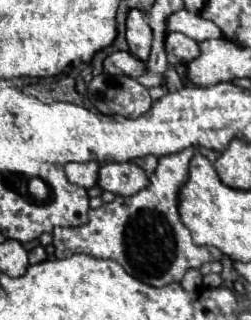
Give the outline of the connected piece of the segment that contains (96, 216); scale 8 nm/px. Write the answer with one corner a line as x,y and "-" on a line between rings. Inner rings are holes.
195,147
181,153
159,157
159,165
151,175
149,189
133,197
115,197
111,203
103,203
99,209
89,211
89,223
81,227
57,227
53,231
55,257
69,257
73,253
87,253
99,259
117,261
127,273
153,287
165,287
173,283
173,277
183,277
187,269
199,269
203,263
217,261
209,247
197,247
189,229
179,217
179,191
189,177
189,161
195,155

